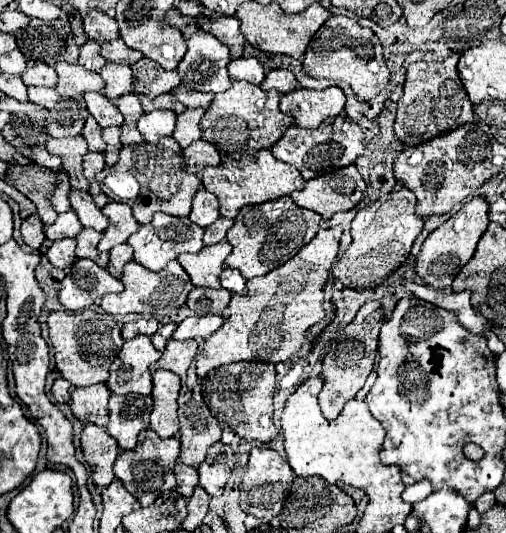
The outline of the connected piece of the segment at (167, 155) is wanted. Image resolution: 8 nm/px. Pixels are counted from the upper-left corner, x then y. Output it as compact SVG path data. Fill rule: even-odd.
M172 136L162 138L156 146L152 144L122 146L118 162L112 168L106 168L100 176L104 176L106 172L132 172L140 182L138 198L128 200L138 224L148 224L156 212L164 212L170 216L188 216L192 210L192 198L200 186L200 180L184 170L182 148L174 142Z

